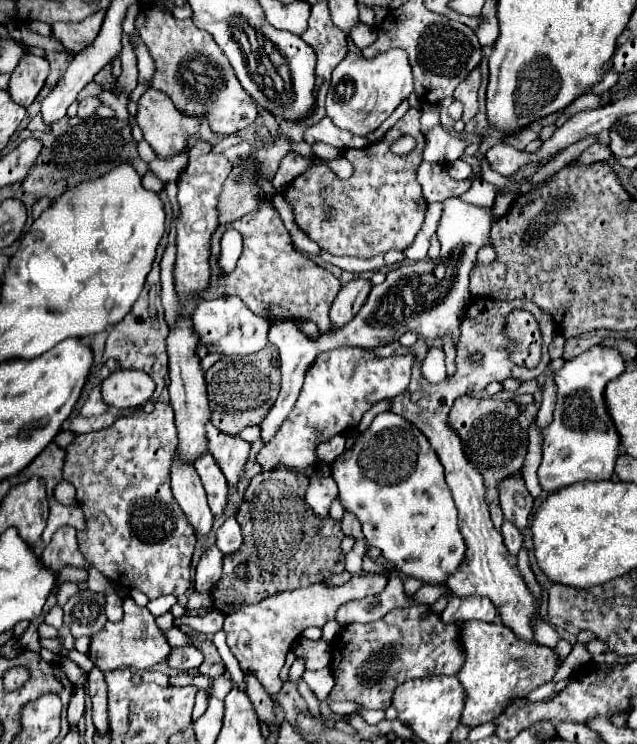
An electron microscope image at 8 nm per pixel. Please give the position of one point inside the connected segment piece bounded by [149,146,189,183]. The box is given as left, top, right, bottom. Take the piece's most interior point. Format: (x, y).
(169, 169)

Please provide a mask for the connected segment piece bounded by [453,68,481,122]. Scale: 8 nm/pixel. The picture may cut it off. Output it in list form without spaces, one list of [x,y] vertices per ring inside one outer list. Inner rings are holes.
[[[475,68],[453,92],[453,98],[463,102],[463,122],[471,120],[477,114],[477,90],[479,90],[479,82],[481,82],[481,72],[479,68]]]

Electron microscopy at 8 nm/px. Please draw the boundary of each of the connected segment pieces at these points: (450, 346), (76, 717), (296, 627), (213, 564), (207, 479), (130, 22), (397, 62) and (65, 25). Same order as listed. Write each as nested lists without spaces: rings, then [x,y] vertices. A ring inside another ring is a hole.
[[[443,338],[443,350],[446,353],[445,363],[447,369],[447,376],[453,376],[456,371],[455,357],[456,357],[456,347],[450,338]]]
[[[75,687],[67,708],[67,722],[69,726],[77,726],[86,712],[85,694],[83,688]]]
[[[371,574],[371,576],[353,576],[343,586],[325,586],[325,584],[311,584],[297,590],[277,592],[259,604],[243,606],[233,614],[227,614],[223,632],[227,634],[227,644],[239,666],[245,674],[253,674],[267,692],[279,692],[283,682],[279,678],[279,670],[285,664],[285,656],[301,636],[301,632],[309,626],[325,626],[329,620],[335,618],[335,610],[357,598],[365,598],[371,594],[381,594],[387,586],[385,574]]]
[[[211,546],[209,550],[205,550],[195,570],[195,590],[197,592],[213,590],[213,586],[221,578],[221,564],[223,564],[223,552],[217,546]]]
[[[205,454],[199,462],[195,462],[195,470],[205,486],[211,512],[215,516],[223,514],[229,500],[229,486],[219,466],[215,466],[215,458],[211,458],[211,454]]]
[[[139,3],[133,4],[128,8],[126,17],[122,24],[123,32],[125,32],[126,34],[133,34],[133,30],[135,30],[135,19],[139,10]]]
[[[393,48],[387,52],[377,54],[375,58],[365,58],[361,56],[361,52],[349,52],[343,62],[333,70],[333,80],[327,92],[327,116],[339,126],[345,128],[357,136],[367,136],[369,132],[373,132],[375,128],[379,128],[379,124],[391,116],[391,112],[399,106],[401,100],[405,100],[409,94],[413,92],[413,76],[411,76],[411,66],[407,60],[407,52]]]
[[[99,10],[99,14],[91,14],[91,18],[85,18],[83,22],[71,24],[71,22],[55,22],[53,24],[53,36],[73,54],[83,52],[95,36],[99,34],[99,26],[105,18],[105,12]]]

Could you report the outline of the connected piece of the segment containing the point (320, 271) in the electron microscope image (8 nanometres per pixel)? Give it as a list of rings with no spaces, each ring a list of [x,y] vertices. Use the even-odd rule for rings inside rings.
[[[265,202],[257,214],[249,214],[239,222],[231,222],[229,226],[219,226],[213,234],[213,254],[211,266],[215,266],[215,278],[211,280],[209,290],[203,294],[205,300],[213,300],[219,296],[239,296],[253,314],[261,318],[283,318],[283,320],[309,320],[317,324],[319,332],[329,332],[333,328],[329,318],[329,308],[341,288],[341,282],[327,272],[323,266],[315,264],[311,258],[303,256],[291,246],[289,232],[285,230],[277,210],[271,202]],[[235,228],[243,236],[243,254],[237,262],[237,268],[221,276],[219,266],[219,240],[225,230]]]

